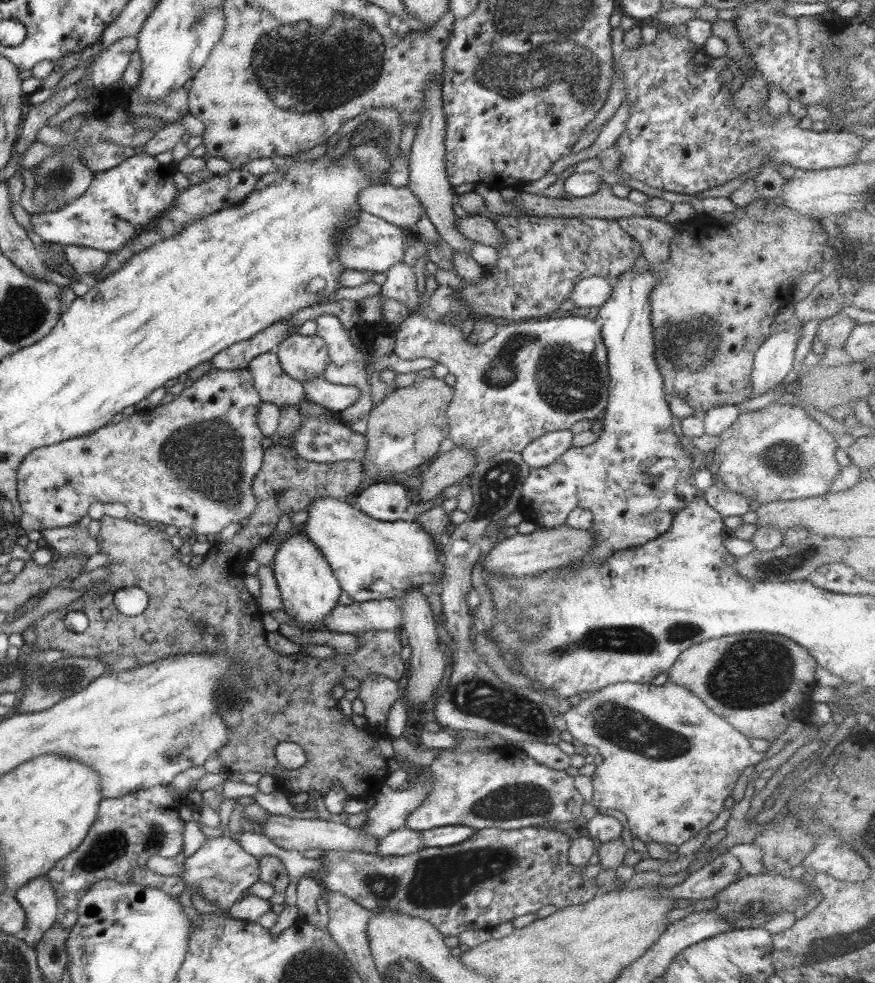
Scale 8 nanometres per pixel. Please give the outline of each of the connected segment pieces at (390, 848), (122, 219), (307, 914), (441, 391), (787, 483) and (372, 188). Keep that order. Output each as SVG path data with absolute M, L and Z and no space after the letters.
M400 829L389 832L383 838L380 838L374 855L377 857L404 856L422 848L419 833L408 829Z
M143 152L134 154L109 170L95 173L87 190L71 203L61 205L57 210L29 215L31 232L41 236L45 242L53 242L53 244L61 246L75 245L106 253L115 252L131 237L135 237L143 227L147 227L149 223L155 223L161 217L161 213L171 207L173 200L176 200L177 193L179 193L171 179L172 174L173 171L169 164L159 164L155 157L145 155Z
M312 875L297 880L295 906L298 916L307 924L326 926L327 905L324 900L324 892L321 884Z
M434 377L417 379L411 386L387 395L365 419L367 448L361 462L365 474L383 480L388 473L409 473L439 453L439 444L448 435L445 412L452 397L452 388Z
M767 404L754 412L739 411L738 418L718 436L719 443L709 455L717 466L714 478L720 479L725 490L739 494L749 500L749 512L762 504L773 501L788 501L826 495L832 481L839 473L839 463L835 460L837 443L815 420L801 408Z
M387 183L369 185L357 195L359 211L367 212L399 227L414 229L414 222L425 215L425 208L405 187L394 187Z

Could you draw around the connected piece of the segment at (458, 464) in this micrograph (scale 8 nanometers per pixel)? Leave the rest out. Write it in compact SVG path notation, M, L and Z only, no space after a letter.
M453 447L439 456L420 475L421 486L416 491L419 502L435 499L447 487L458 484L465 476L471 475L475 466L473 452Z

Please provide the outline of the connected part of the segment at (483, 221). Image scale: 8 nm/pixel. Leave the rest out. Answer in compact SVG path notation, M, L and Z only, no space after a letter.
M477 215L468 216L455 219L455 228L469 241L480 242L494 249L503 245L500 228L495 225L495 220Z

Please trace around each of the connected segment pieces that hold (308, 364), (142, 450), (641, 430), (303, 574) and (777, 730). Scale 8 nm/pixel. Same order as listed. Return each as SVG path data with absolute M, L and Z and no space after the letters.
M289 335L273 352L281 370L301 384L322 376L328 362L326 345L316 335Z
M246 369L232 370L214 370L203 374L201 378L197 378L174 396L173 400L163 406L157 405L151 412L143 412L143 414L134 413L131 416L125 416L119 423L103 425L97 430L79 436L63 440L57 444L50 444L41 448L34 448L27 455L18 467L17 475L17 495L18 501L22 509L21 525L23 530L28 533L31 530L43 530L43 528L59 528L61 526L69 526L77 523L80 518L87 515L87 508L93 502L119 502L127 508L128 517L133 518L142 523L150 523L159 527L175 526L175 528L190 528L197 534L217 534L231 522L243 522L255 508L255 497L252 494L252 483L256 473L260 470L261 456L264 449L261 447L261 431L256 424L256 417L261 402L258 393L252 386L252 379Z
M641 256L629 273L632 277L619 278L616 284L611 286L611 294L598 308L597 320L600 322L600 334L606 349L610 380L605 415L602 419L603 427L598 432L597 440L586 447L569 447L553 463L544 468L530 469L520 493L517 511L525 522L533 522L537 529L547 530L565 525L565 518L573 508L587 508L591 512L590 528L595 545L583 557L557 568L563 572L571 572L581 566L603 564L603 560L607 560L611 554L623 548L629 549L653 540L671 526L676 512L683 510L696 498L697 488L694 486L692 462L671 429L673 417L668 408L668 397L664 393L662 377L653 357L653 328L649 316L652 308L649 306L648 296L657 280Z
M293 534L280 543L272 559L270 566L281 596L283 612L296 624L323 621L337 604L342 590L315 544L311 544L311 540L303 534Z
M740 633L733 634L730 636L725 636L719 639L709 639L703 642L699 642L686 648L679 654L675 659L675 663L667 669L667 680L673 684L683 686L687 688L691 694L694 694L703 701L703 704L706 704L707 708L710 708L717 716L720 716L727 724L730 724L737 732L740 732L743 736L748 738L763 738L763 740L768 740L770 743L773 740L777 740L789 726L791 720L804 720L809 721L811 716L811 700L810 693L813 688L817 685L815 678L815 671L817 670L818 665L815 662L815 659L811 657L809 652L805 650L805 647L800 647L797 643L789 640L787 638L775 635L775 634L766 634L766 633Z

